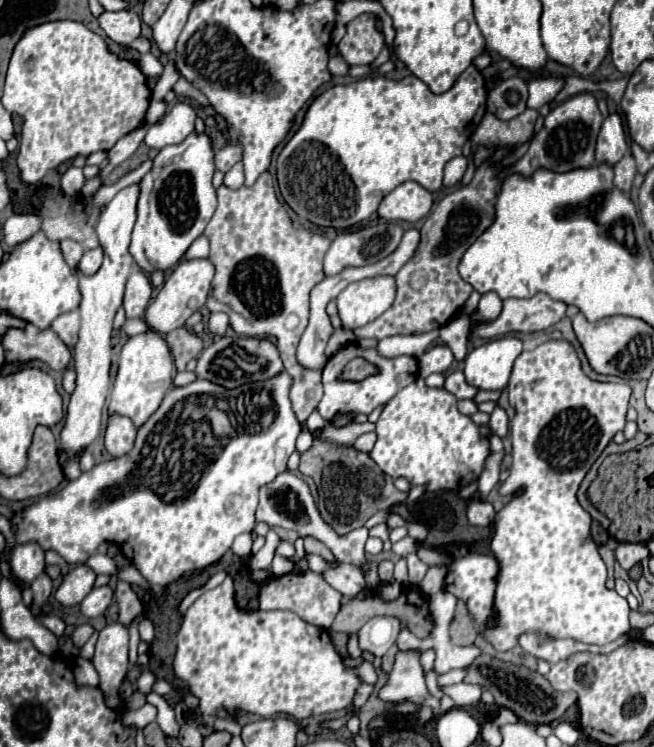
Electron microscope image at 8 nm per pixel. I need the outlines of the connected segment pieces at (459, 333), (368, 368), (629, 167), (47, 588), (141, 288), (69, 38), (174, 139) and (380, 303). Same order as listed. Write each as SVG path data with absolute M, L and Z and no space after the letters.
M457 315L453 317L447 325L439 329L439 339L453 351L455 359L459 362L465 359L467 355L467 341L469 341L469 327L471 319L469 315Z
M353 359L353 361L345 367L345 371L343 371L343 379L359 381L359 379L363 379L363 377L367 377L367 375L373 375L373 373L377 373L377 369L375 369L371 363L367 363L367 361L363 361L363 359Z
M627 153L615 167L613 167L613 171L615 171L615 187L619 187L623 193L629 193L631 191L631 187L633 187L633 177L635 177L635 173L637 173L637 169L635 169L635 159L631 157L631 153Z
M41 573L31 583L31 591L33 591L33 601L35 601L33 607L31 607L31 611L33 611L33 615L37 615L41 611L43 601L47 601L49 595L51 595L51 579L49 579L49 575L47 573Z
M135 269L129 275L127 281L127 289L125 289L125 299L123 299L123 307L127 311L127 319L137 319L145 313L149 299L153 293L153 285L149 283L149 275Z
M49 21L47 25L35 25L31 29L25 29L23 37L15 43L13 55L9 59L1 97L1 103L7 111L13 111L23 117L17 155L21 179L33 185L49 169L69 159L89 157L95 151L109 151L121 137L145 123L149 101L151 89L139 65L111 53L105 39L87 29L83 23Z
M177 103L161 123L149 125L145 145L151 149L163 149L173 143L181 143L191 131L195 131L195 111L187 103Z
M371 277L347 285L337 297L337 311L345 329L357 329L377 319L393 305L395 279Z

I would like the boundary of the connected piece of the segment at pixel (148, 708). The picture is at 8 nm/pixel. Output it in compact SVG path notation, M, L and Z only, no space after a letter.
M143 705L141 709L137 709L137 711L125 711L123 713L123 723L125 725L133 725L133 727L137 727L137 729L143 729L145 725L149 725L151 721L155 721L155 717L157 717L157 709L155 709L155 705Z

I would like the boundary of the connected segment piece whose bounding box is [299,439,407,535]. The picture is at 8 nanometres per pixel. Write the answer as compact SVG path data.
M315 439L311 451L301 455L299 471L307 477L313 477L319 489L317 509L339 535L347 535L349 531L363 527L365 521L381 509L389 509L395 503L403 503L407 493L395 489L393 479L385 477L385 473L371 461L367 453L359 453L355 447L337 447L331 443L323 443Z

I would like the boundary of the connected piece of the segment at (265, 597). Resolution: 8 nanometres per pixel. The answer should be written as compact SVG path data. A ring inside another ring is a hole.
M305 571L305 573L287 573L283 577L275 577L269 583L265 583L259 591L259 609L271 611L271 609L289 609L297 613L301 619L305 619L311 625L329 629L337 611L339 611L341 593L335 591L321 573Z

